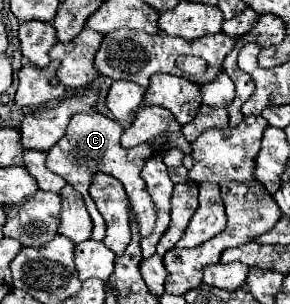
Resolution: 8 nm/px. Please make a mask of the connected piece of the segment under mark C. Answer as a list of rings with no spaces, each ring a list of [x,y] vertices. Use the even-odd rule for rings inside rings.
[[[77,113],[77,115],[71,117],[65,135],[47,153],[47,167],[53,173],[57,173],[59,177],[63,177],[77,191],[83,193],[83,197],[87,201],[89,215],[93,219],[93,235],[91,235],[91,239],[95,239],[95,241],[103,241],[103,237],[105,237],[105,221],[101,219],[99,211],[95,209],[95,205],[93,205],[93,201],[89,197],[91,177],[97,171],[109,173],[109,175],[117,177],[123,183],[127,197],[129,197],[129,203],[133,207],[135,221],[137,221],[141,237],[147,237],[153,231],[155,221],[157,221],[157,213],[155,213],[153,201],[151,201],[149,193],[145,191],[145,181],[141,179],[139,173],[141,173],[141,165],[145,165],[145,161],[149,157],[153,157],[153,153],[157,153],[157,147],[165,143],[167,135],[157,137],[157,141],[149,141],[149,145],[139,145],[137,149],[123,149],[121,143],[119,143],[119,137],[121,137],[121,125],[115,119],[111,119],[107,115],[101,115],[101,113],[93,113],[93,115],[91,113]]]

